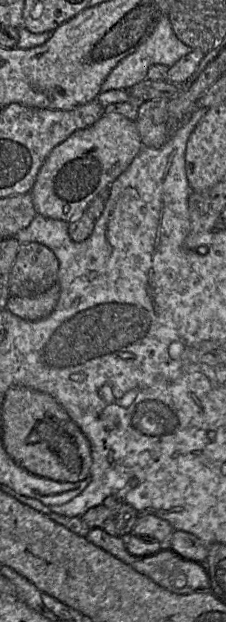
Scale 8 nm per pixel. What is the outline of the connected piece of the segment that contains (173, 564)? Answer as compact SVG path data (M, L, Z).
M168 547L140 558L130 566L175 594L209 592L209 576L205 564L182 558Z

